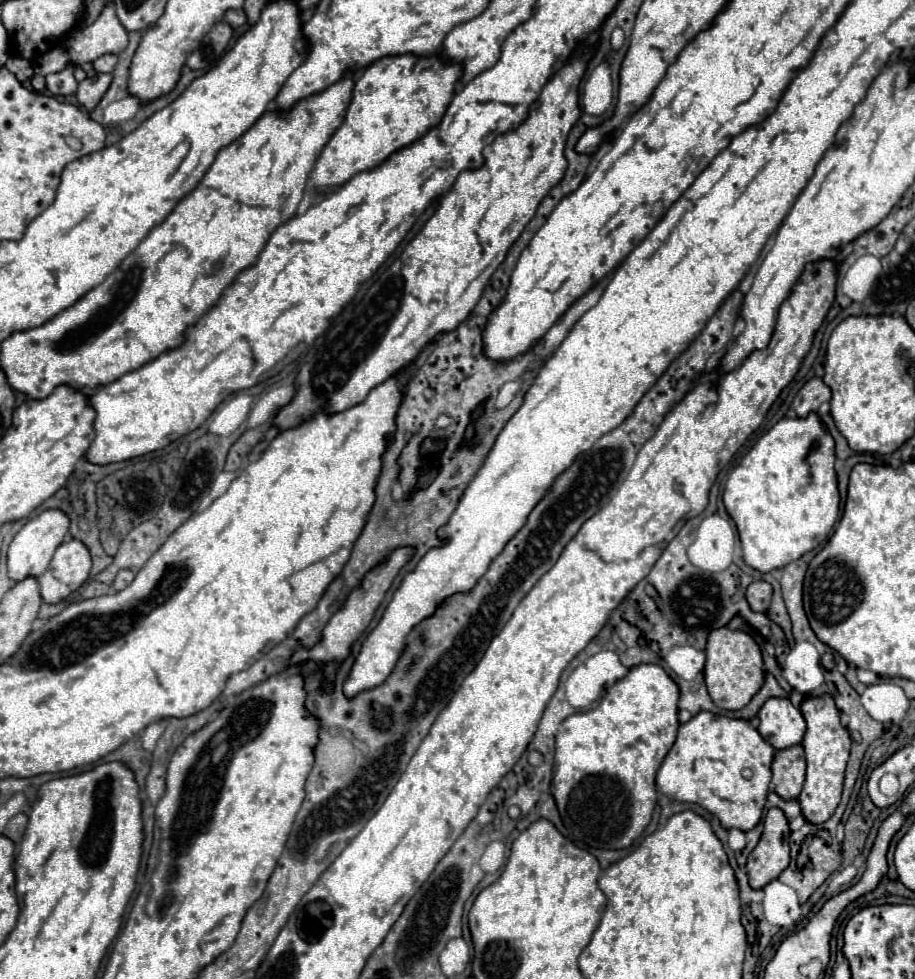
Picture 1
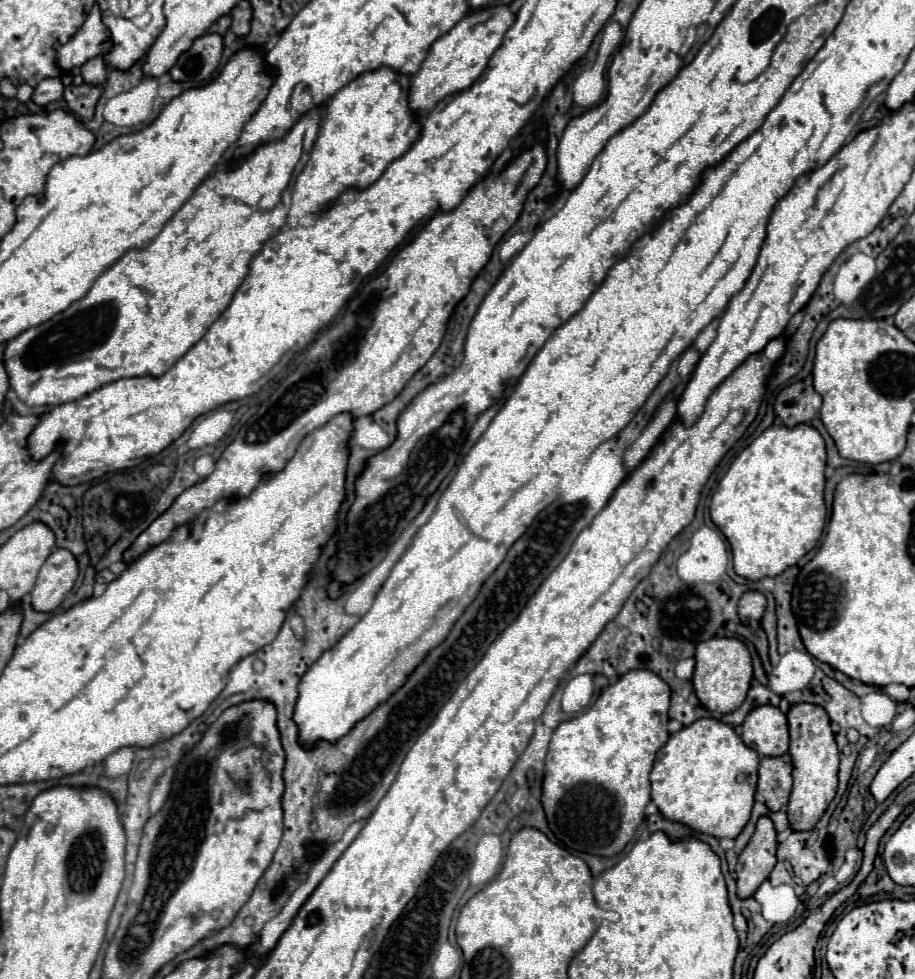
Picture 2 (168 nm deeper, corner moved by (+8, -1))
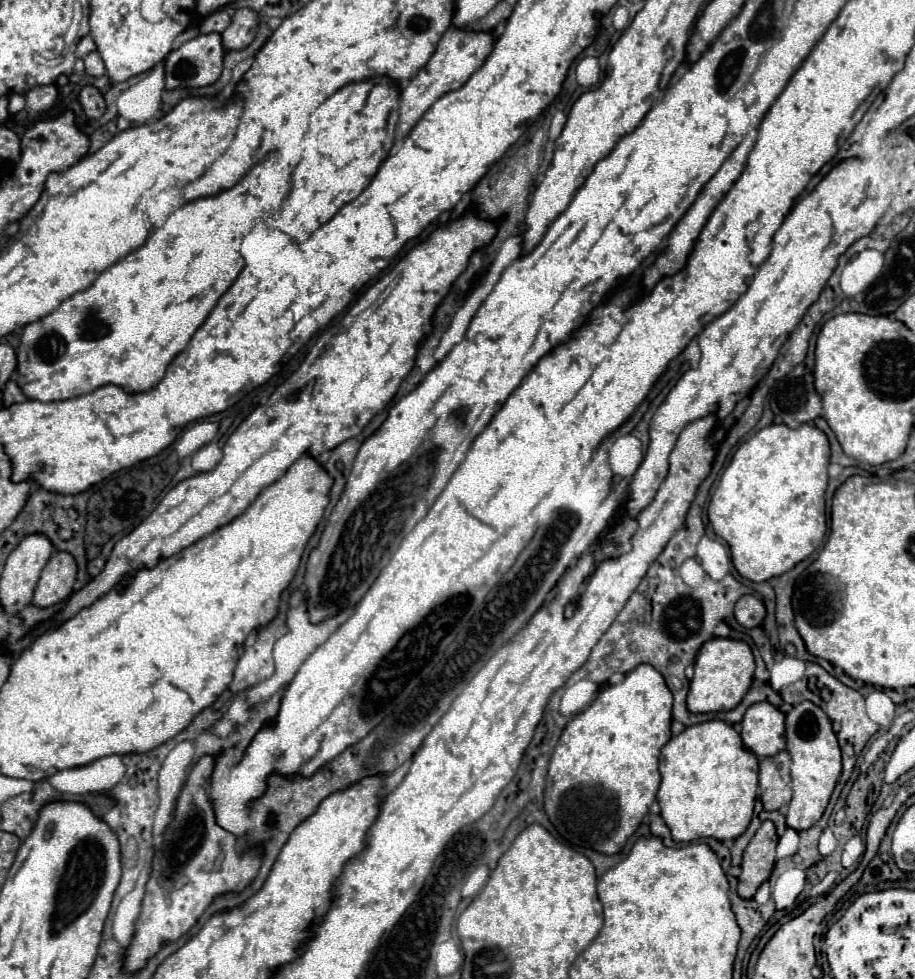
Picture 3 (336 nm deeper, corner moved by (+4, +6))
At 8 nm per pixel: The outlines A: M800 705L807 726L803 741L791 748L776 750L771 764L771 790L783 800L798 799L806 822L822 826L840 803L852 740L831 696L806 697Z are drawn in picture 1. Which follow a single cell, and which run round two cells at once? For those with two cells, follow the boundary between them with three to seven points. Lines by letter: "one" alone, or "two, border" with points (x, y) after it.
A: two, border (801, 743), (805, 759), (805, 774), (798, 798)

